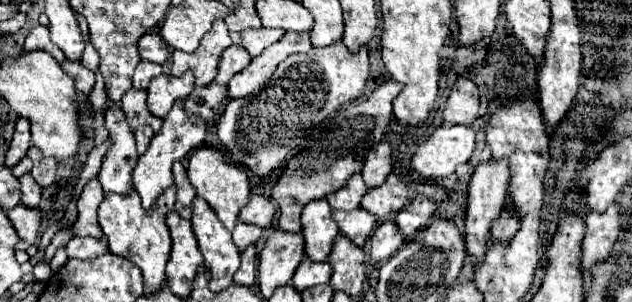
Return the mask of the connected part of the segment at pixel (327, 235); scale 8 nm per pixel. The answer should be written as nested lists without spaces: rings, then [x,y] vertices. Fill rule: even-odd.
[[[325,199],[307,203],[301,213],[303,237],[305,237],[305,257],[313,261],[325,261],[331,253],[333,239],[339,233],[337,223],[331,219],[331,207]]]

